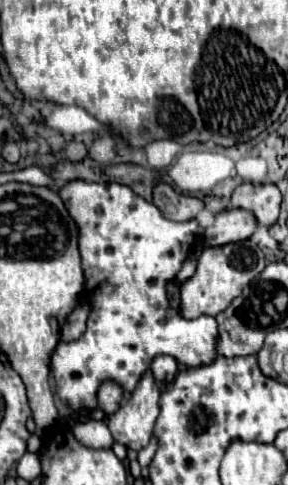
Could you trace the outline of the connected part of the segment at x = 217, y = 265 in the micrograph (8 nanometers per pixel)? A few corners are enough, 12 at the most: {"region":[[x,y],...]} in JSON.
{"region":[[251,239],[209,247],[181,315],[219,315],[265,267]]}

